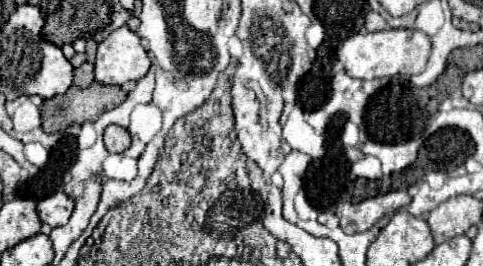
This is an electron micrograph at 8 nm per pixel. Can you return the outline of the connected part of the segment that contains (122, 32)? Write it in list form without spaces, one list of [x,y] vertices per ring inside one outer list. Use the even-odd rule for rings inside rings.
[[[128,26],[116,28],[106,40],[98,44],[96,54],[96,80],[102,84],[136,82],[150,70],[148,52],[140,36]]]

